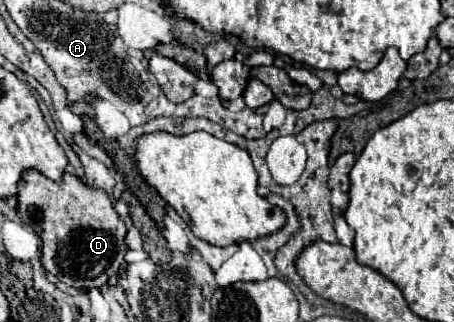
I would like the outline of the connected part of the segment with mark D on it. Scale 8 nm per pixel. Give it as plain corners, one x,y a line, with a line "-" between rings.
26,171
20,179
18,189
18,211
24,223
32,225
42,239
42,265
56,279
76,289
102,289
108,285
110,277
118,277
124,269
124,255
128,251
126,245
126,225
120,215
114,211
112,201
106,191
84,185
78,177
66,173
64,181
56,183
44,177
38,171

